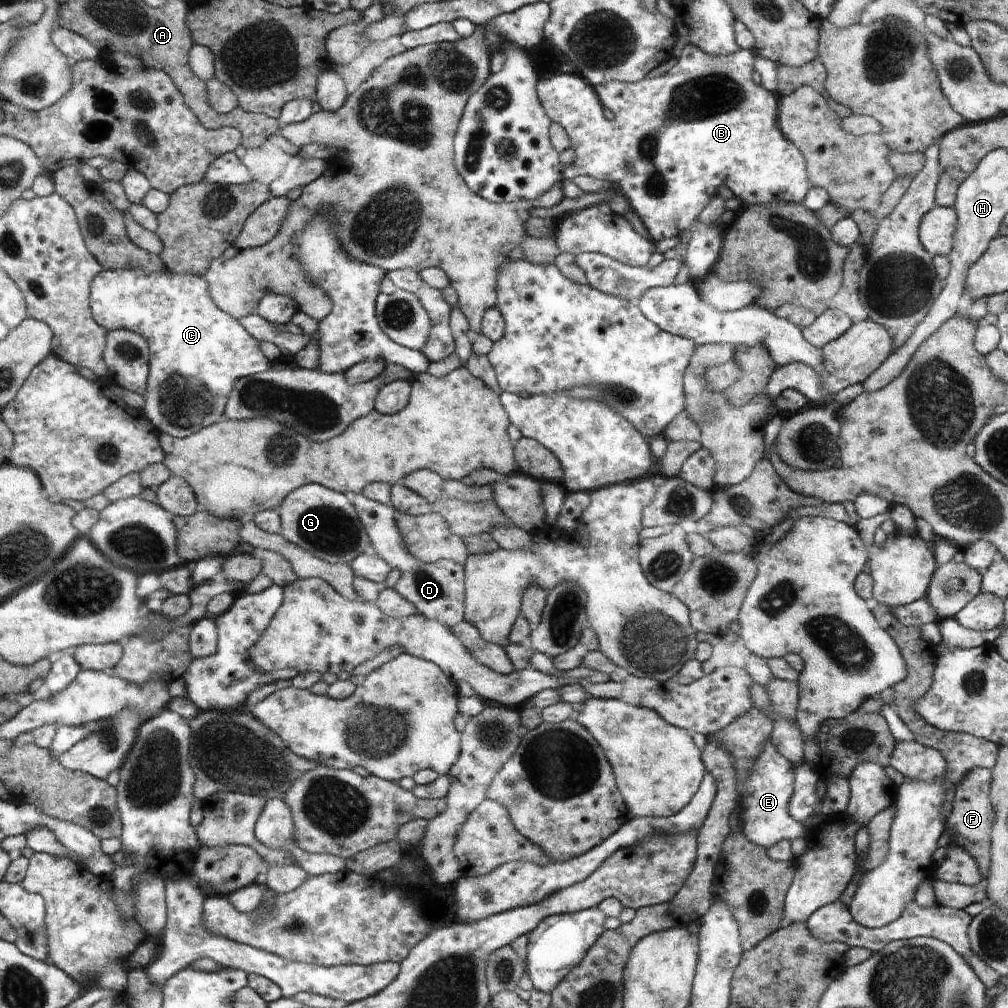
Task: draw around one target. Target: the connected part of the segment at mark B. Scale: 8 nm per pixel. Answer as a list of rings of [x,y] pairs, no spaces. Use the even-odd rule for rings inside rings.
[[[686,43],[681,49],[678,56],[679,61],[672,67],[670,72],[660,76],[651,74],[644,77],[642,81],[637,83],[625,83],[622,81],[610,81],[597,87],[590,86],[578,73],[576,66],[571,63],[562,64],[561,62],[551,61],[549,66],[544,68],[547,73],[547,79],[541,79],[538,82],[539,101],[542,103],[544,110],[551,117],[552,122],[559,124],[566,129],[571,140],[571,146],[575,152],[573,163],[563,166],[563,173],[566,179],[573,179],[580,174],[590,175],[598,180],[608,180],[608,182],[618,182],[620,184],[620,192],[629,200],[633,211],[640,214],[644,218],[645,226],[649,232],[651,240],[657,243],[663,238],[672,238],[673,236],[681,236],[684,232],[692,231],[690,236],[689,247],[685,255],[685,263],[689,268],[689,276],[692,283],[699,283],[705,279],[710,270],[714,269],[714,264],[719,260],[719,254],[723,248],[724,240],[715,227],[707,227],[700,223],[698,214],[700,210],[706,206],[706,202],[716,194],[716,190],[724,186],[729,188],[734,196],[740,202],[744,200],[746,204],[766,204],[771,202],[784,201],[787,203],[802,203],[806,200],[808,192],[810,192],[810,183],[806,176],[806,159],[803,157],[802,151],[788,139],[783,131],[778,128],[779,106],[776,102],[776,96],[772,91],[768,92],[764,85],[756,84],[752,80],[752,72],[754,72],[755,62],[754,54],[748,49],[740,49],[734,54],[716,56],[703,51],[700,47],[694,46],[692,43]],[[604,108],[612,111],[613,120],[604,117]]]

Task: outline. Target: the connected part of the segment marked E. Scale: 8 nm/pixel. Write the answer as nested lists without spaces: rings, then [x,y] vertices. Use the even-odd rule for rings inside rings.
[[[771,744],[762,752],[747,782],[748,794],[742,799],[742,831],[753,843],[770,849],[780,841],[794,841],[805,834],[803,823],[790,813],[791,797],[795,794],[795,767]]]

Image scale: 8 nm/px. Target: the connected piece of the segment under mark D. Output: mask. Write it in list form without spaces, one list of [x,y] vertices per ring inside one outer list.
[[[361,493],[350,496],[364,529],[364,535],[370,537],[374,551],[390,566],[400,570],[400,577],[393,589],[399,591],[411,602],[418,613],[427,619],[440,621],[450,628],[458,625],[466,617],[466,568],[448,559],[435,563],[425,563],[416,558],[406,547],[397,519],[401,516],[394,507],[366,498]]]

